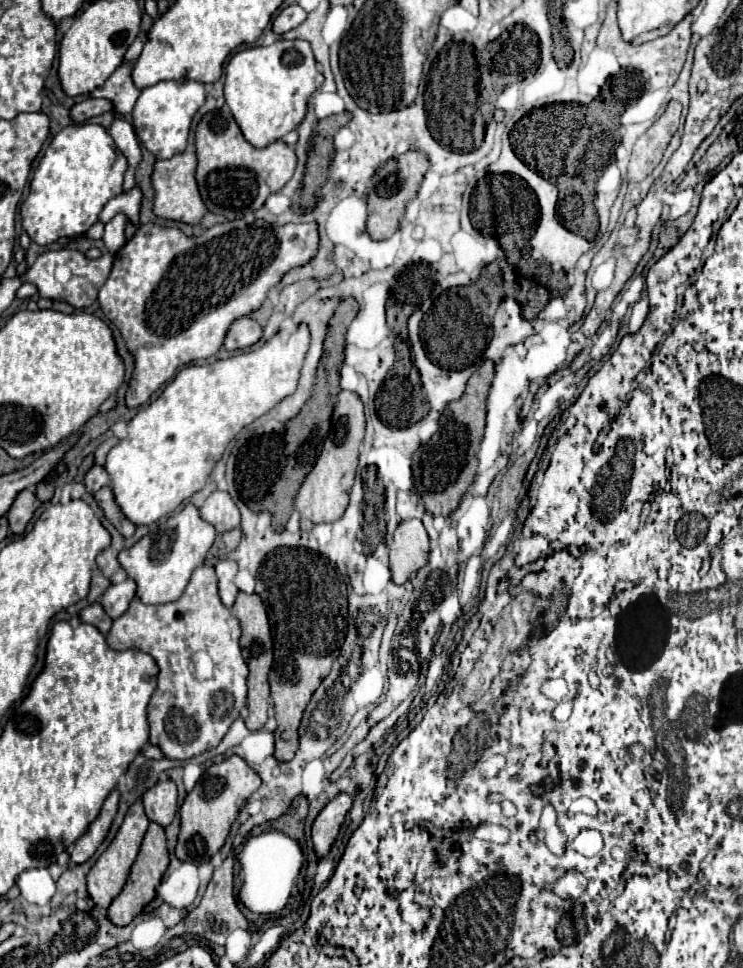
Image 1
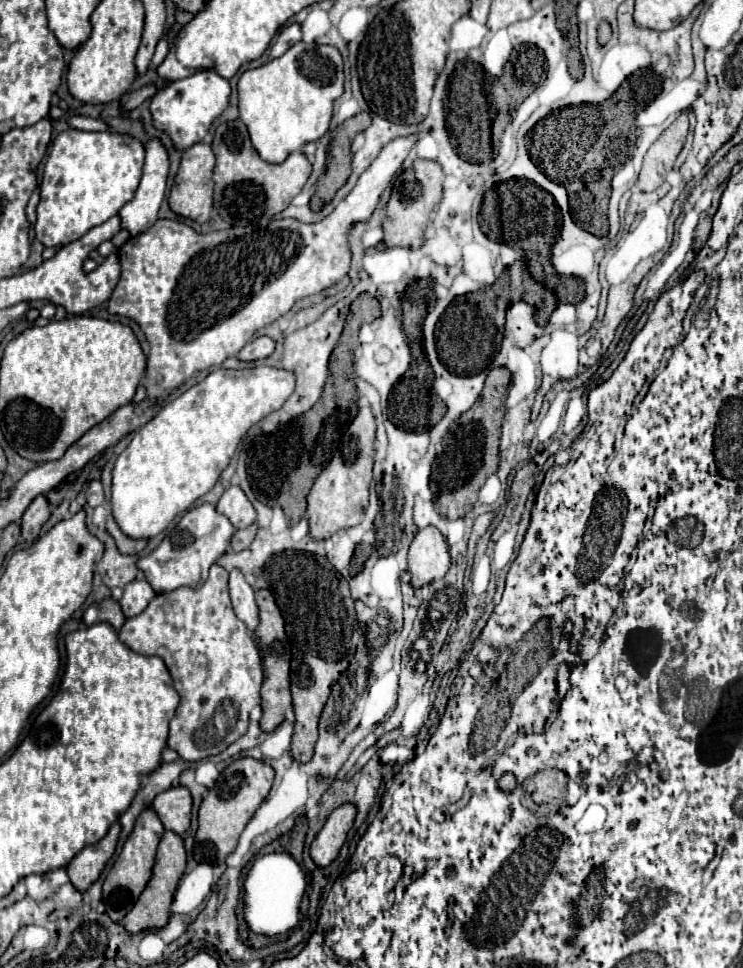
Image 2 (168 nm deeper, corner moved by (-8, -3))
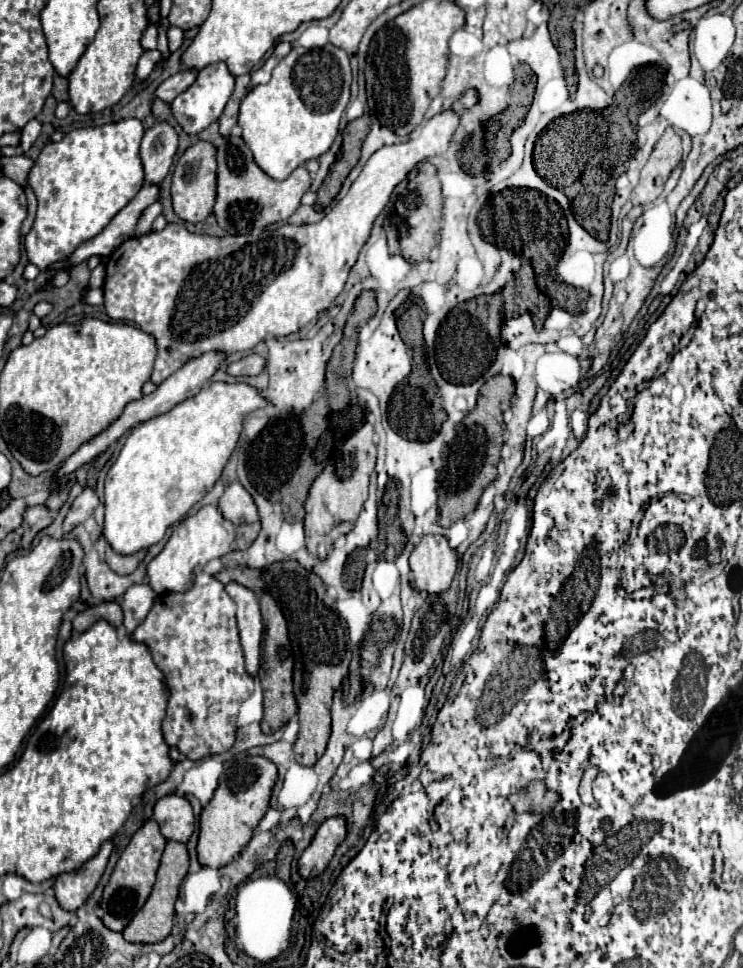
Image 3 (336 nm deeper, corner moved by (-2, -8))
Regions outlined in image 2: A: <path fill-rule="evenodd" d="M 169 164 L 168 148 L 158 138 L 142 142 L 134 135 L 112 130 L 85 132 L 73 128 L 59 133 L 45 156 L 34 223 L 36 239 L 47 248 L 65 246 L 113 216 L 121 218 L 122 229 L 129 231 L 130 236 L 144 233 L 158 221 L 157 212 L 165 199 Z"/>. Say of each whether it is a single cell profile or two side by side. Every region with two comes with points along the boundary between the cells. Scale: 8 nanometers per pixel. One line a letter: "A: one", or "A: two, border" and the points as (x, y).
A: two, border (144, 142), (144, 157), (138, 185), (133, 196), (120, 209), (117, 213), (118, 215)

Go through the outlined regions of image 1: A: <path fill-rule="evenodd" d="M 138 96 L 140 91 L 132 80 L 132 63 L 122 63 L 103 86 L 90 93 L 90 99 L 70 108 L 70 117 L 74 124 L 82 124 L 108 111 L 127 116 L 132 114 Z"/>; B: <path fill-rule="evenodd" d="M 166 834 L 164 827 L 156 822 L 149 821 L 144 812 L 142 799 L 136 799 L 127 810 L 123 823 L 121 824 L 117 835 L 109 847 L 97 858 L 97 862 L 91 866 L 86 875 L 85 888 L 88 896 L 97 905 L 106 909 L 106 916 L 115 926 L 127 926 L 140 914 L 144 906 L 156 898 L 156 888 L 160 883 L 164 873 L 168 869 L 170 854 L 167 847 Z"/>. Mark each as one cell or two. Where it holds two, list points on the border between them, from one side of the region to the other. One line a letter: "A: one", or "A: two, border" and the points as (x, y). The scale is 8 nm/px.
A: two, border (91, 98), (105, 98), (111, 104), (112, 110)
B: two, border (150, 821), (143, 834), (136, 858), (129, 869), (127, 879), (106, 909)

